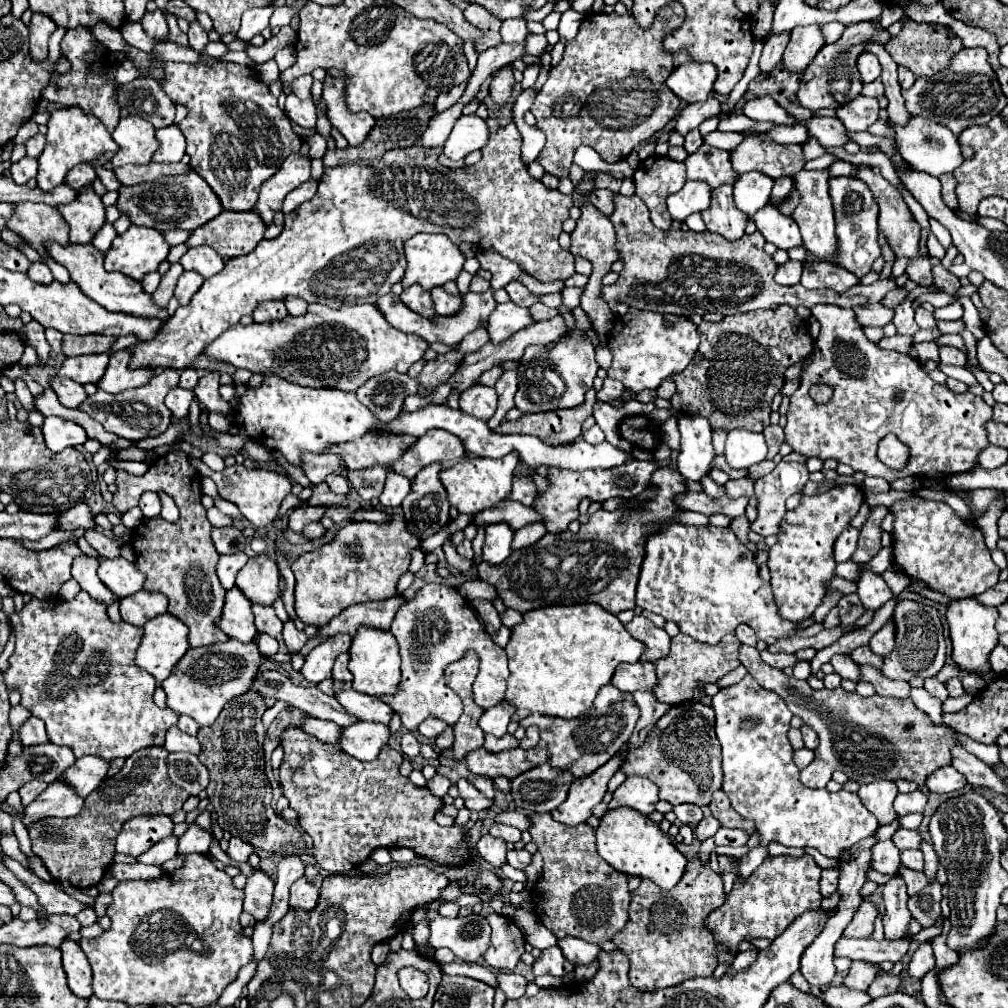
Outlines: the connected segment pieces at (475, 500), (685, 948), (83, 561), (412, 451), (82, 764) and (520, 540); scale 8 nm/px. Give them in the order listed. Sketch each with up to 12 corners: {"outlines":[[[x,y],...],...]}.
{"outlines":[[[516,453],[468,459],[440,473],[460,513],[512,493]],[[694,855],[676,887],[642,879],[612,941],[640,991],[716,969],[704,919],[726,899]],[[78,557],[72,577],[104,607],[116,597],[98,579],[98,559]],[[444,429],[428,431],[394,465],[408,477],[434,461],[458,461],[460,437]],[[80,757],[62,775],[88,797],[108,775],[110,761]],[[530,523],[514,533],[512,551],[538,543],[544,523]]]}

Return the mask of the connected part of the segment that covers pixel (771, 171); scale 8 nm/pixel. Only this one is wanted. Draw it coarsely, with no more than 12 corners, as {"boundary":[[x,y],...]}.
{"boundary":[[746,131],[730,151],[736,173],[772,179],[804,169],[800,145],[776,145]]}

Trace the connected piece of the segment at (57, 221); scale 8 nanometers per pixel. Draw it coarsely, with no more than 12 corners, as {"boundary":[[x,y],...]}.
{"boundary":[[16,203],[6,227],[44,259],[46,243],[70,245],[56,207]]}

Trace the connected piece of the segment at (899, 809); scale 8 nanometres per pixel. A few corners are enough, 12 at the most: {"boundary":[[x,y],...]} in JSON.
{"boundary":[[922,791],[898,793],[894,811],[898,817],[922,813],[926,795]]}

